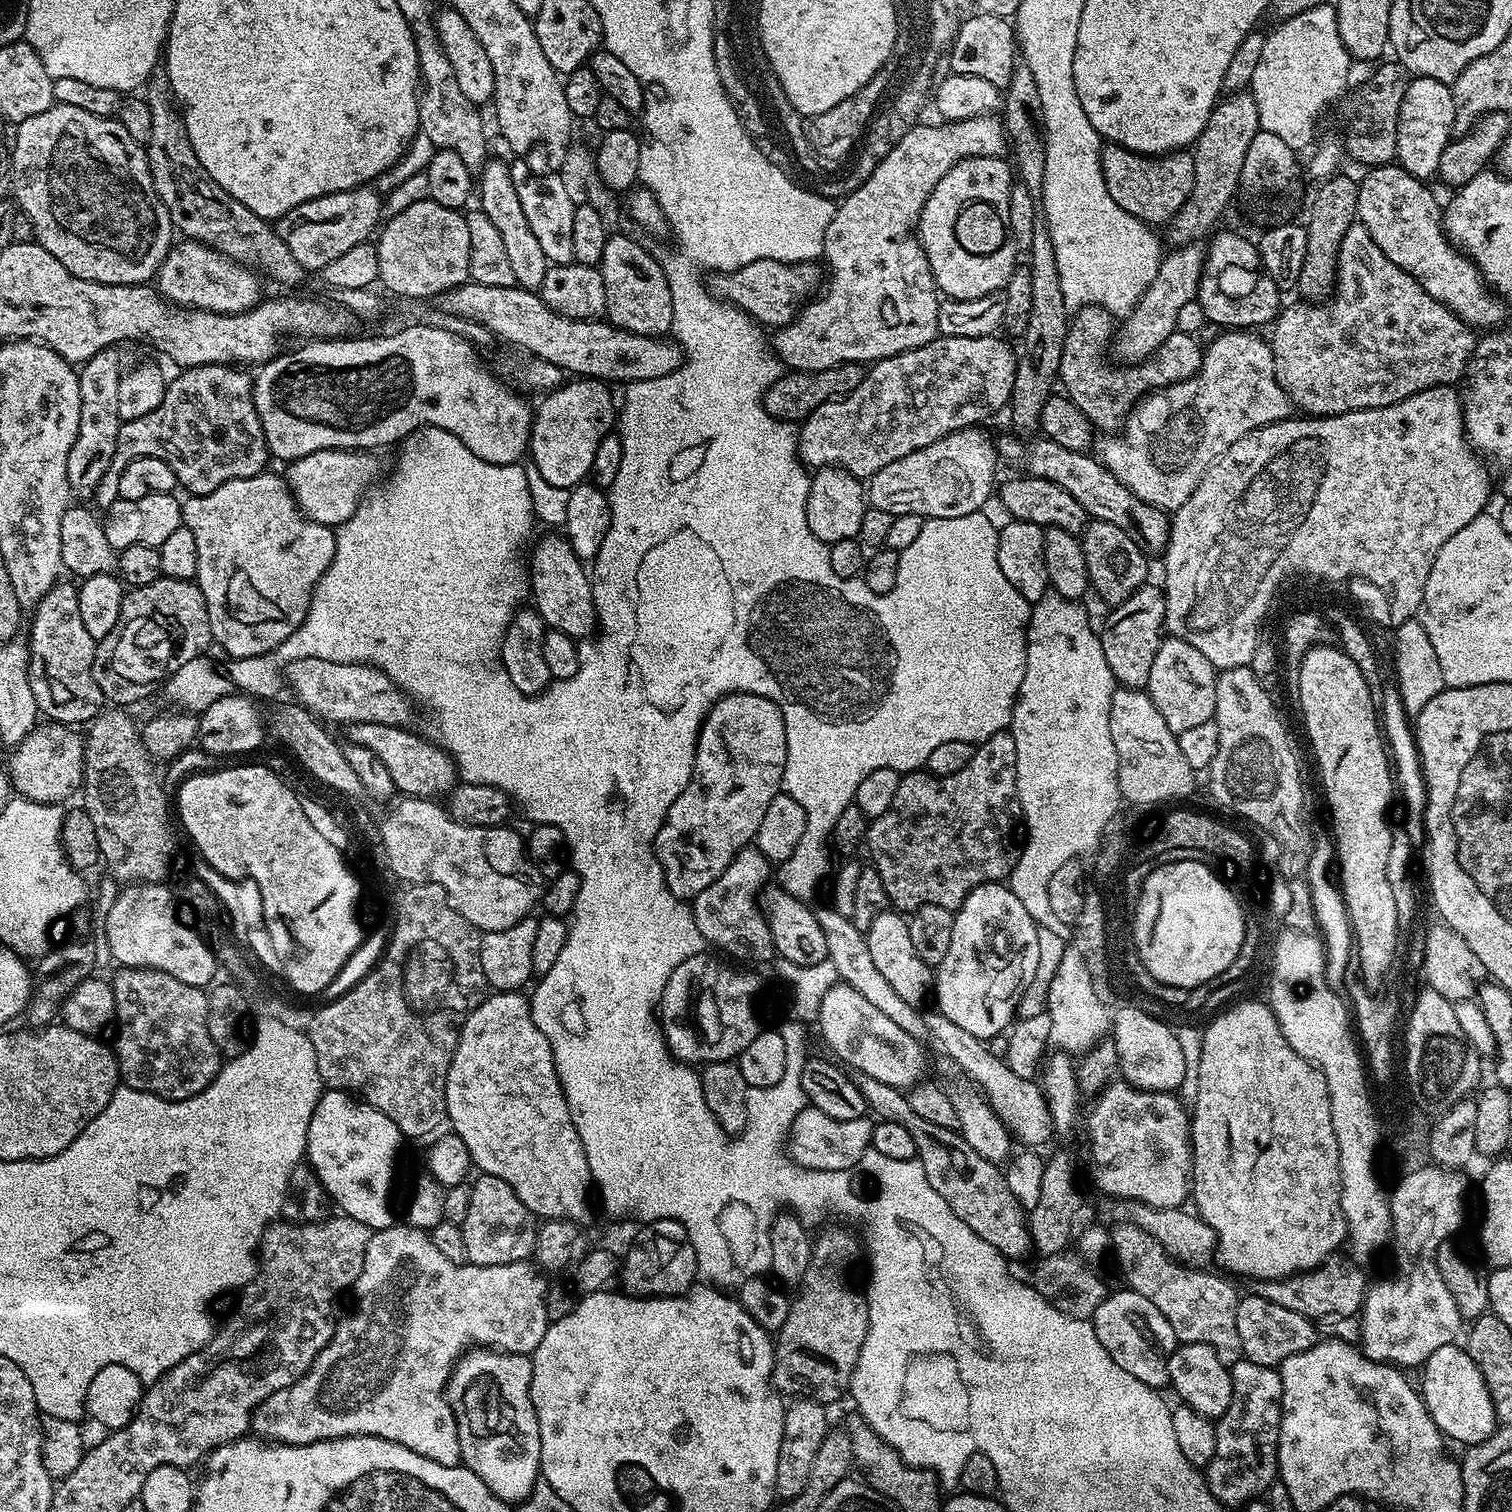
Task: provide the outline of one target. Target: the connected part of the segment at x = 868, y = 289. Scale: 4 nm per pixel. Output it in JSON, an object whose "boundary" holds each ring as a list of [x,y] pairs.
{"boundary":[[[985,114],[978,118],[966,118],[965,120],[953,120],[951,122],[939,122],[940,124],[924,123],[917,123],[915,127],[911,128],[894,145],[893,149],[890,150],[890,154],[886,154],[886,158],[882,158],[882,162],[878,162],[874,174],[870,174],[870,178],[866,178],[866,182],[862,182],[862,186],[858,186],[858,190],[854,190],[849,196],[843,197],[836,204],[836,213],[824,235],[824,254],[822,260],[823,263],[828,263],[828,272],[826,268],[826,284],[828,280],[828,289],[825,290],[824,296],[817,295],[815,298],[809,299],[804,307],[797,312],[795,320],[791,324],[784,325],[783,328],[775,329],[774,335],[776,337],[773,335],[770,340],[772,351],[775,352],[776,357],[779,358],[781,365],[785,369],[793,372],[807,373],[830,370],[831,367],[836,367],[845,361],[875,362],[885,360],[891,356],[897,356],[903,352],[909,352],[918,346],[926,346],[931,340],[936,339],[940,331],[938,326],[938,310],[940,309],[942,296],[934,282],[932,271],[930,270],[930,262],[926,258],[924,248],[920,245],[917,236],[920,215],[926,206],[926,198],[930,198],[934,186],[938,186],[938,182],[942,182],[946,170],[950,170],[958,162],[962,162],[971,156],[1003,157],[1009,151],[1010,145],[1004,131],[1004,121],[996,114]]]}

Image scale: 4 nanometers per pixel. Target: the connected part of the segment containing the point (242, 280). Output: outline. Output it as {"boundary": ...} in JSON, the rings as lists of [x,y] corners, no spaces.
{"boundary":[[[187,238],[173,243],[160,271],[154,277],[155,287],[165,300],[182,308],[201,308],[207,312],[245,312],[260,303],[260,280],[246,264],[231,260],[216,248]]]}

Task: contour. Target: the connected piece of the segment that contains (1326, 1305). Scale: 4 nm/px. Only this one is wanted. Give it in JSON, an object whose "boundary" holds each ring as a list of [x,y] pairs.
{"boundary":[[[1325,1262],[1311,1272],[1297,1272],[1284,1280],[1265,1280],[1257,1283],[1255,1295],[1266,1298],[1270,1302],[1278,1302],[1278,1306],[1286,1306],[1286,1310],[1294,1310],[1294,1314],[1307,1316],[1313,1322],[1320,1322],[1323,1316],[1352,1316],[1364,1307],[1366,1283],[1364,1272],[1356,1264],[1332,1264]]]}

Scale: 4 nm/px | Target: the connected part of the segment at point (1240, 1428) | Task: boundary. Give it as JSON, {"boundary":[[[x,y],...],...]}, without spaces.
{"boundary":[[[1241,1359],[1231,1365],[1232,1401],[1226,1414],[1215,1421],[1216,1453],[1206,1469],[1208,1488],[1225,1509],[1239,1509],[1250,1501],[1263,1497],[1271,1484],[1277,1483],[1278,1434],[1280,1433],[1280,1407],[1282,1406],[1282,1378],[1276,1368],[1258,1366],[1258,1362]]]}

